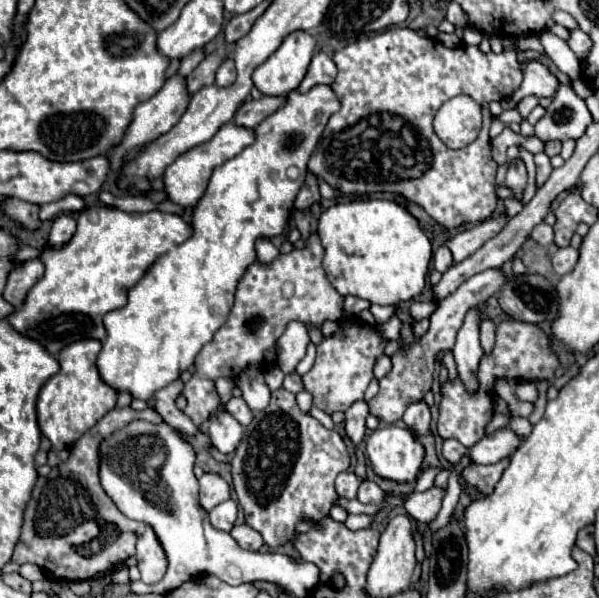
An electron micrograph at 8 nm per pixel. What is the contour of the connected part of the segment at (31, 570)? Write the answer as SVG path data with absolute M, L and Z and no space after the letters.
M24 563L24 565L20 567L20 575L26 577L28 581L40 581L40 579L44 579L42 569L40 569L38 565L34 565L34 563Z

